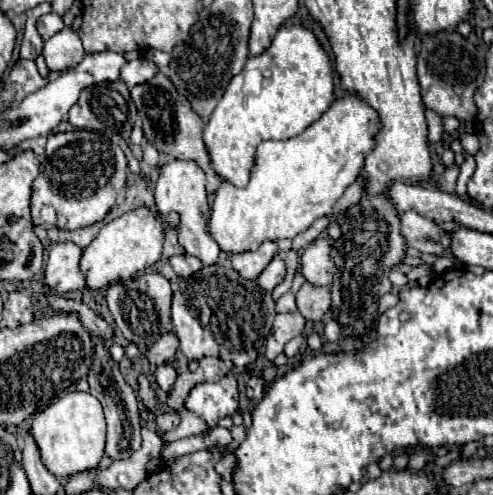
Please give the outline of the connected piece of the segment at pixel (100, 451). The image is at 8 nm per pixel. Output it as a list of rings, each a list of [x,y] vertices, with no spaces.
[[[64,393],[56,397],[44,411],[36,413],[30,435],[34,437],[44,467],[56,477],[72,477],[84,471],[96,469],[98,461],[104,455],[104,439],[106,439],[106,421],[102,413],[100,401],[90,393]]]

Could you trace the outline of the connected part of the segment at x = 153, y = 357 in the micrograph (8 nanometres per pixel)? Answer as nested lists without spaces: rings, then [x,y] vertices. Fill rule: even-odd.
[[[168,331],[164,337],[160,337],[160,341],[156,341],[156,345],[152,345],[152,349],[146,351],[146,357],[150,363],[166,363],[166,361],[174,361],[176,353],[178,353],[178,337],[174,331]]]

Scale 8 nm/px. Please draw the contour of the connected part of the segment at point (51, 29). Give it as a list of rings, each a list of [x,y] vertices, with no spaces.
[[[48,13],[48,15],[42,15],[42,17],[38,19],[36,27],[38,27],[40,37],[46,41],[46,39],[50,39],[52,35],[56,35],[58,31],[62,31],[62,29],[64,29],[64,23],[62,23],[62,17],[60,17],[60,15]]]

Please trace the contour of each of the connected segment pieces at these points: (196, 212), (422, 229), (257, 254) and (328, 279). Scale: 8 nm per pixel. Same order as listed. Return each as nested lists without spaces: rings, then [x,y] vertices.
[[[170,161],[164,163],[160,167],[160,177],[156,181],[156,189],[154,189],[154,199],[156,199],[156,209],[160,211],[160,215],[168,215],[172,211],[176,211],[180,215],[180,223],[178,223],[178,243],[182,245],[182,249],[186,251],[186,255],[194,255],[202,261],[202,265],[214,265],[218,261],[220,249],[216,245],[216,241],[212,241],[212,237],[208,235],[206,223],[210,217],[210,205],[208,205],[208,195],[206,195],[206,179],[204,179],[204,171],[198,165],[192,165],[192,161]]]
[[[416,211],[400,213],[402,219],[402,235],[408,245],[418,249],[420,253],[444,255],[450,249],[450,233],[444,231],[436,221],[420,217]]]
[[[264,241],[256,251],[230,255],[230,259],[232,259],[232,267],[242,277],[256,279],[266,269],[266,265],[276,257],[276,253],[278,253],[278,245],[274,241]]]
[[[316,239],[302,255],[300,273],[306,283],[324,287],[332,283],[332,261],[330,261],[330,243],[326,239]]]

